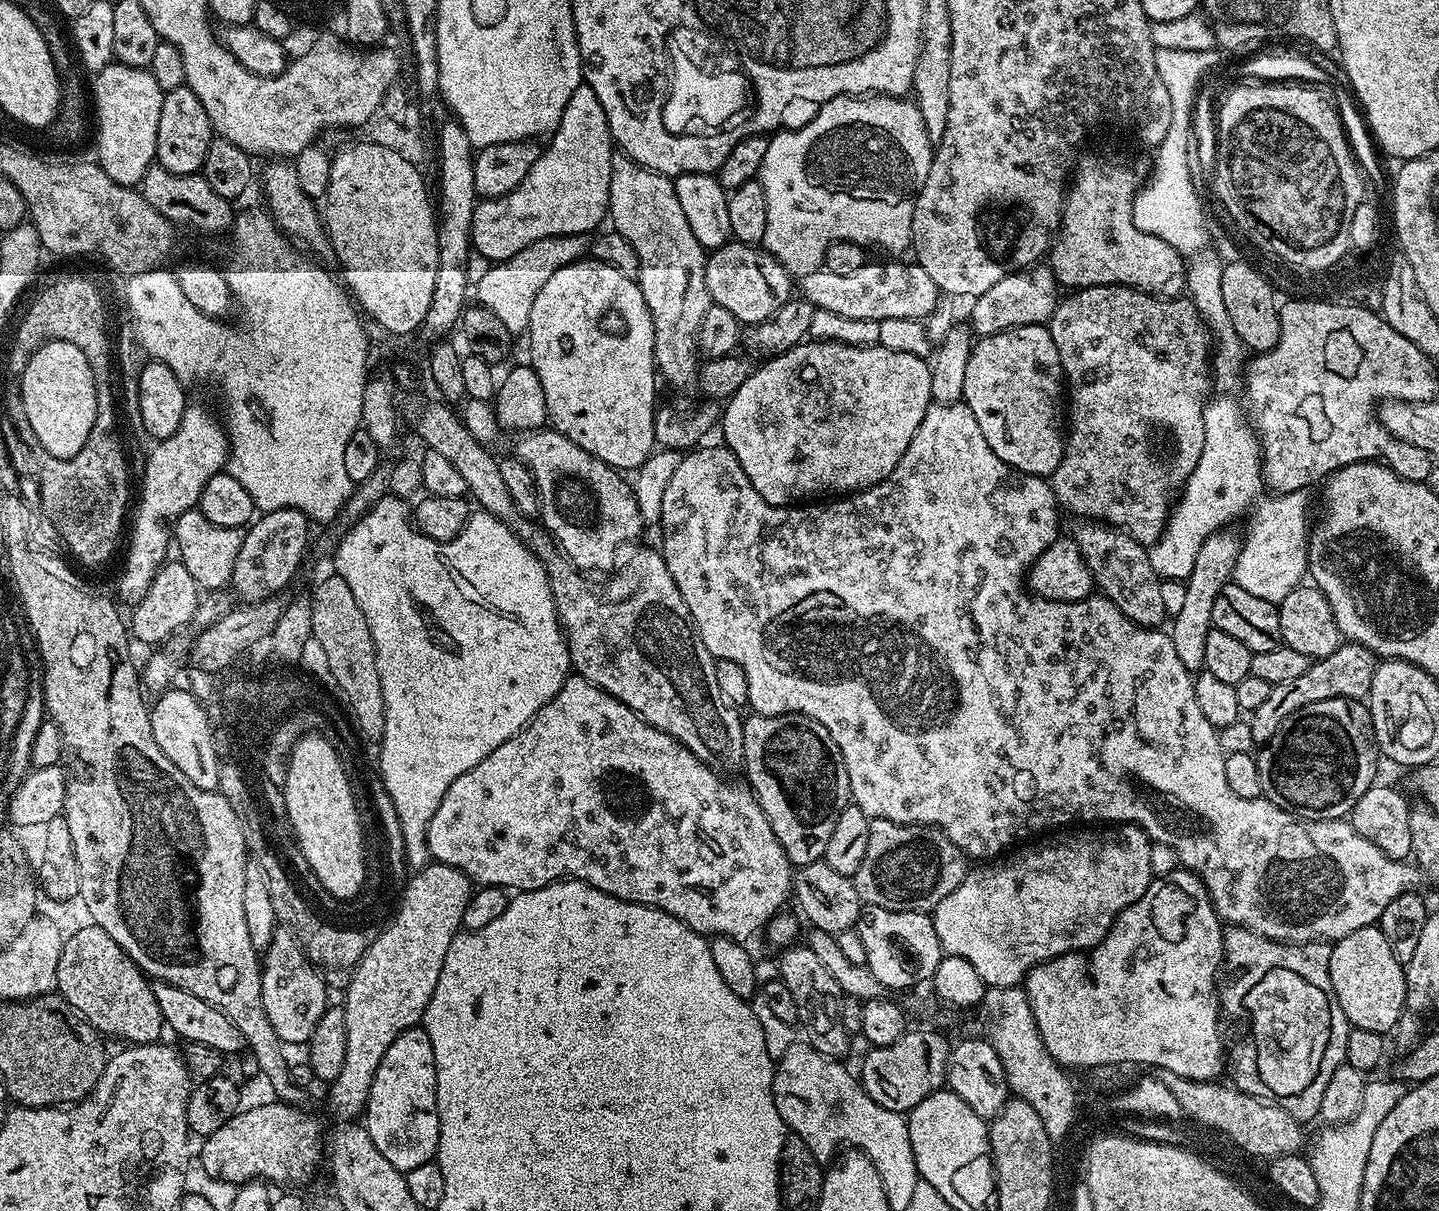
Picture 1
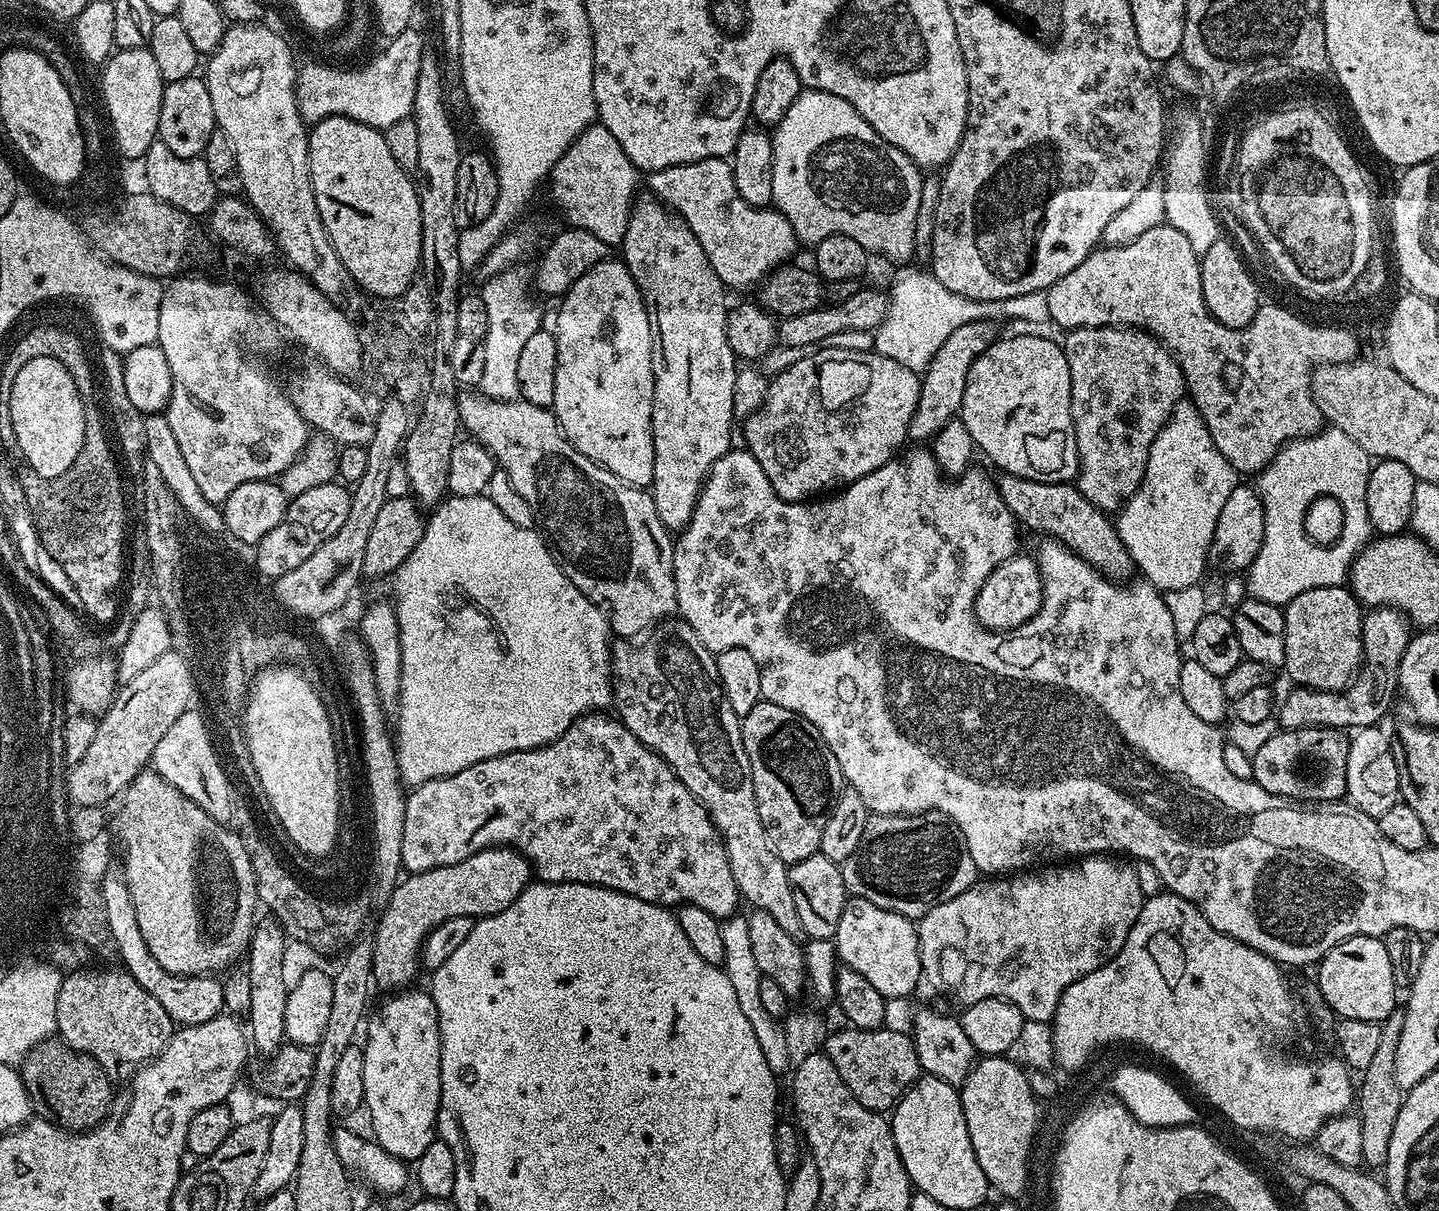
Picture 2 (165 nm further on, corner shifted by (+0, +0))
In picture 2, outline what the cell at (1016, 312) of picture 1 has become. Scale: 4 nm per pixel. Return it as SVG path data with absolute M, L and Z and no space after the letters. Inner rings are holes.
M990 320L968 322L966 326L954 330L954 334L950 334L950 338L946 338L946 342L942 342L942 347L939 348L938 354L934 354L930 366L924 369L922 373L918 406L914 406L914 414L910 418L910 426L908 427L909 441L931 441L932 437L938 434L938 430L942 430L942 426L946 426L951 420L957 419L960 407L962 406L962 394L966 390L966 374L970 374L972 363L997 340L998 332L996 332L996 328L997 325Z

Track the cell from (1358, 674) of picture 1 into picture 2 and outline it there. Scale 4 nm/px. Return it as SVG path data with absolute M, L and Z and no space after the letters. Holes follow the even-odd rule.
M1374 608L1371 609L1364 616L1364 625L1362 626L1362 646L1364 647L1364 658L1362 661L1362 667L1359 672L1356 673L1351 684L1347 688L1338 692L1319 692L1313 688L1302 688L1299 686L1293 687L1291 690L1293 692L1288 692L1284 696L1284 701L1279 701L1278 704L1278 724L1281 729L1287 730L1290 728L1338 728L1341 730L1357 730L1359 728L1370 727L1372 725L1379 725L1381 723L1383 716L1387 714L1392 708L1392 699L1397 699L1398 696L1398 666L1402 664L1402 654L1406 654L1406 646L1410 639L1410 625L1405 618L1403 612L1394 610L1393 608Z

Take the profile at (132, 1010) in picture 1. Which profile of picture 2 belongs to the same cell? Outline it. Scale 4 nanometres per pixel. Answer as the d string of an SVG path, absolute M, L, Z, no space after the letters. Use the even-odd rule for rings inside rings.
M123 967L84 968L81 972L70 973L69 976L67 973L61 979L56 1003L56 1032L59 1039L75 1052L85 1052L94 1057L109 1077L131 1077L137 1066L153 1060L168 1045L173 1031L172 1019L170 1014L166 1014L166 1010L162 1010L162 1002L158 1002L154 994L146 994L146 990L142 990L142 986Z

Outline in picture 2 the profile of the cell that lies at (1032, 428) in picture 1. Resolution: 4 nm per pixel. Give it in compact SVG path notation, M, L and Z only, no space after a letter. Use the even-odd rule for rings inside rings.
M1008 336L997 338L981 356L970 366L970 374L966 374L966 390L962 394L962 406L958 419L970 430L970 438L977 449L980 448L997 464L1001 473L1018 478L1030 478L1034 482L1054 482L1066 484L1075 481L1080 471L1080 459L1076 449L1076 431L1072 421L1072 387L1070 386L1070 366L1066 362L1066 354L1059 343L1047 340L1044 336Z

